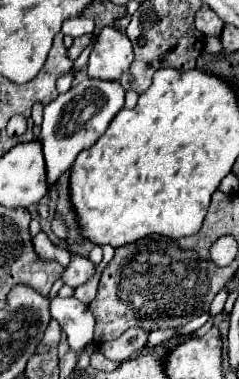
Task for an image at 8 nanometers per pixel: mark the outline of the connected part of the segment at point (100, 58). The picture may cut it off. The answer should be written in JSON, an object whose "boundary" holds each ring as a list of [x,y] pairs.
{"boundary":[[[105,27],[89,57],[89,77],[117,81],[133,63],[133,49],[123,31]]]}

